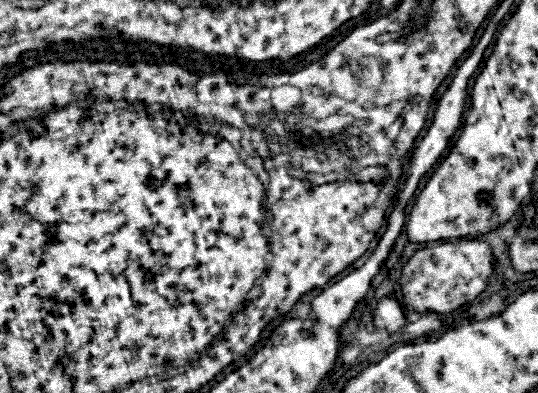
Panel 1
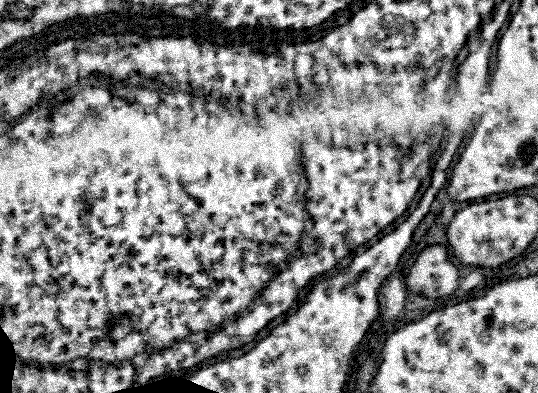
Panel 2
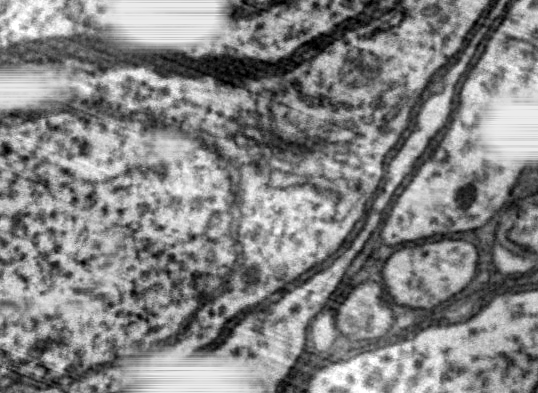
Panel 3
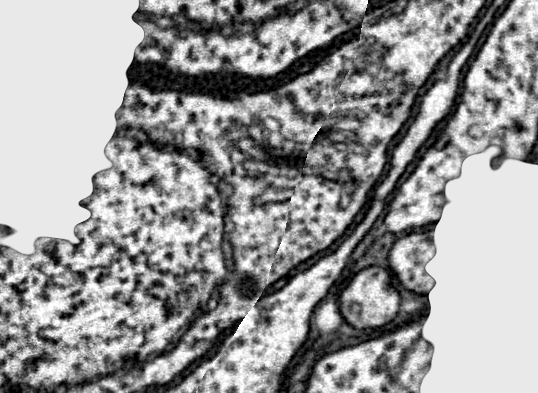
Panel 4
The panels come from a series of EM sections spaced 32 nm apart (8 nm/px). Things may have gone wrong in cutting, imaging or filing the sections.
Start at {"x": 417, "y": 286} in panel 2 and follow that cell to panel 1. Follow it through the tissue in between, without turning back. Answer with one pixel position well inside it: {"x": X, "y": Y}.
{"x": 389, "y": 316}

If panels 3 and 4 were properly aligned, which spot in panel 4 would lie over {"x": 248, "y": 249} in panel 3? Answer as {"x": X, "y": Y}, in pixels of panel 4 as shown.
{"x": 243, "y": 262}

